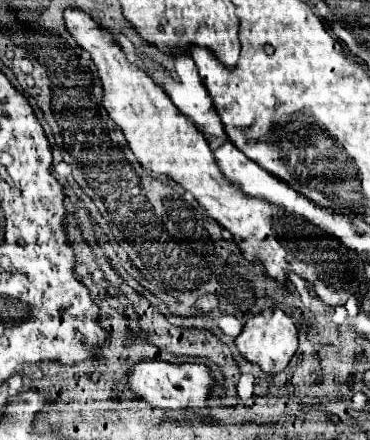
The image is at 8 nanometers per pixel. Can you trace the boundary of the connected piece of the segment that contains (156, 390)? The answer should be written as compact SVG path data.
M150 359L150 361L140 361L138 365L132 367L132 373L128 375L128 389L140 397L140 401L152 405L152 407L160 407L164 411L182 411L188 409L196 415L208 413L210 409L204 407L208 393L214 387L214 377L210 375L206 365L198 365L198 363L164 363L158 359Z

